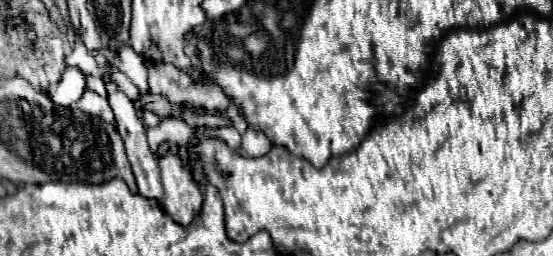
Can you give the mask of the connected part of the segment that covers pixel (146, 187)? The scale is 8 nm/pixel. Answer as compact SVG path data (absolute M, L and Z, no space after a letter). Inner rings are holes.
M104 76L104 84L106 84L106 98L108 98L108 104L112 106L112 112L114 112L114 118L116 118L116 128L124 140L124 146L126 154L128 154L128 160L132 164L132 170L134 170L134 176L136 176L136 184L138 184L138 190L140 190L140 196L148 198L148 200L156 200L162 204L164 200L164 188L162 188L162 182L160 182L160 168L158 168L158 160L156 156L150 152L148 148L148 142L146 142L146 128L142 124L142 120L138 118L136 110L134 110L134 104L132 100L118 88L118 84L110 78L110 76Z

